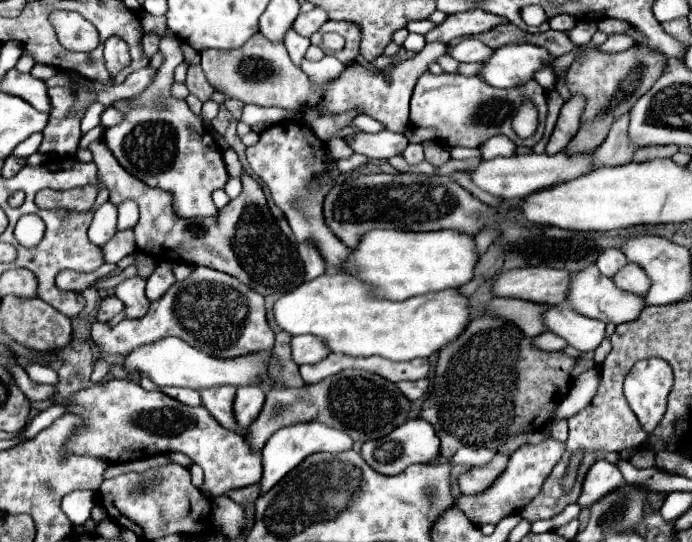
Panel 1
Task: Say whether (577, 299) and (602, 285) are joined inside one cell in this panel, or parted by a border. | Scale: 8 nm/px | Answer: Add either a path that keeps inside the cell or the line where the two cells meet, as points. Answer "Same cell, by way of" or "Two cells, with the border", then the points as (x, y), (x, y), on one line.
Same cell, by way of (588, 290)

